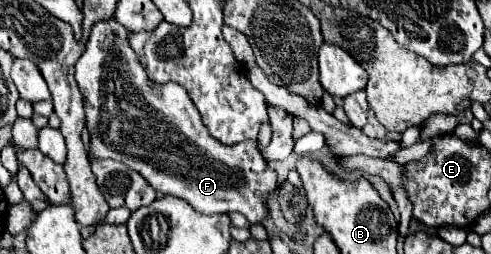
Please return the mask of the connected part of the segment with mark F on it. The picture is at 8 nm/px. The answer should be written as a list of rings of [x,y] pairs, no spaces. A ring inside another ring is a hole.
[[[114,19],[100,21],[92,27],[86,51],[76,63],[76,81],[84,95],[86,127],[90,131],[90,157],[124,161],[130,169],[138,171],[158,195],[176,195],[186,199],[200,213],[242,213],[252,225],[264,223],[270,217],[268,197],[276,193],[276,171],[260,155],[256,141],[242,141],[236,145],[224,145],[216,141],[208,127],[202,123],[202,115],[192,103],[188,91],[174,82],[154,85],[138,61],[136,51],[128,45],[128,31]]]

